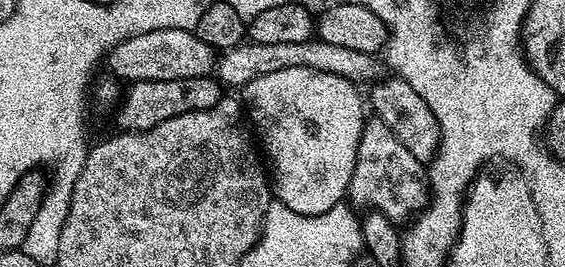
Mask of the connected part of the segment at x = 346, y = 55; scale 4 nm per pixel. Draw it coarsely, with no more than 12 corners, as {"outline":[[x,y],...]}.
{"outline":[[246,41],[216,56],[215,75],[243,89],[279,69],[310,67],[358,85],[382,78],[377,55],[307,43]]}

